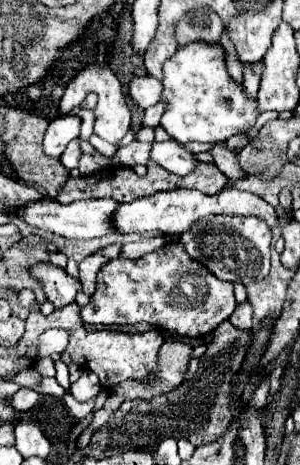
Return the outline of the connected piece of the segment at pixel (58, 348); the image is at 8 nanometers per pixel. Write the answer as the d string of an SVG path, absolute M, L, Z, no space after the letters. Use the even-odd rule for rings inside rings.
M49 329L39 337L39 357L51 357L53 353L65 351L69 343L69 333L61 329Z

